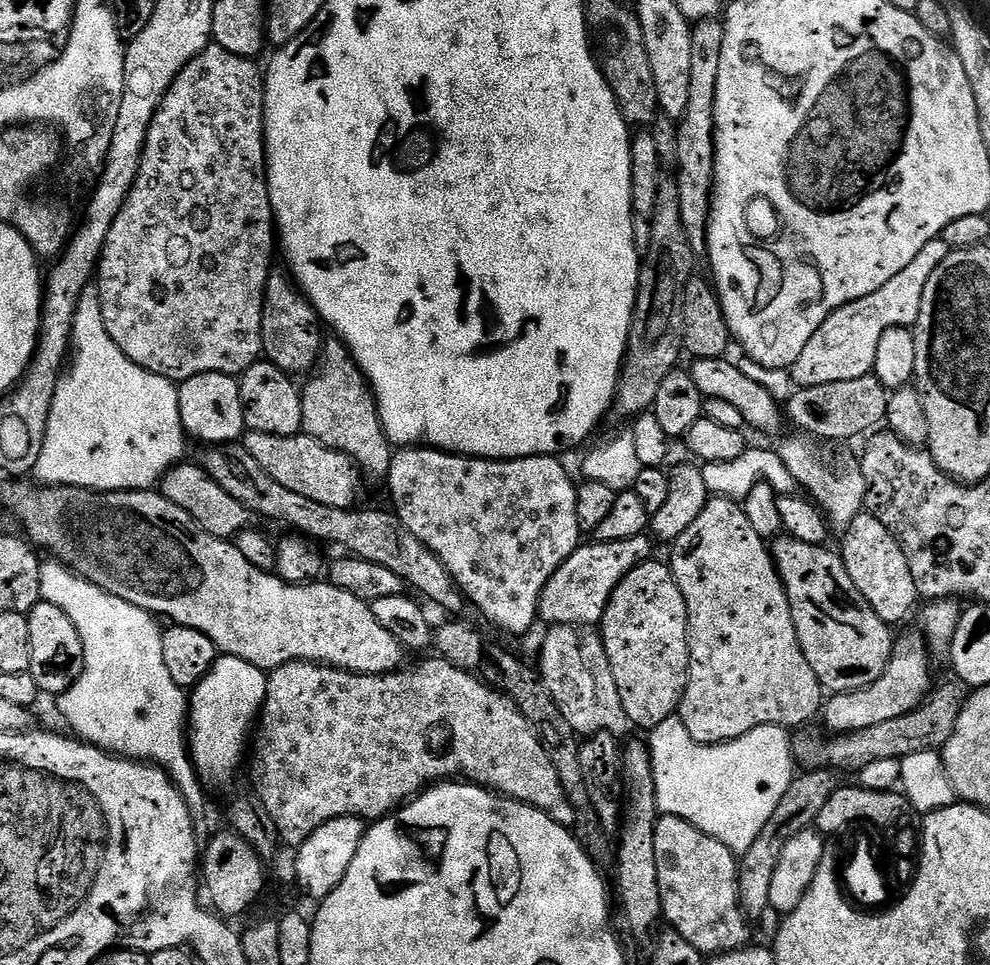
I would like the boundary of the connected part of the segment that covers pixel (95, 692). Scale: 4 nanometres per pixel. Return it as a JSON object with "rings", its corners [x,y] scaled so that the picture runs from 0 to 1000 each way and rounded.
{"rings":[[[57,578],[45,579],[40,585],[40,621],[43,625],[59,628],[73,641],[85,670],[85,693],[79,707],[75,707],[71,715],[59,722],[62,744],[87,771],[94,771],[104,779],[112,779],[130,788],[143,788],[166,797],[174,805],[184,827],[188,827],[199,867],[209,867],[210,829],[206,826],[208,817],[198,798],[198,791],[194,788],[192,767],[188,762],[192,730],[188,724],[187,714],[180,712],[176,703],[172,703],[172,694],[168,694],[168,685],[164,683],[164,651],[163,648],[158,648],[159,639],[100,609]]]}

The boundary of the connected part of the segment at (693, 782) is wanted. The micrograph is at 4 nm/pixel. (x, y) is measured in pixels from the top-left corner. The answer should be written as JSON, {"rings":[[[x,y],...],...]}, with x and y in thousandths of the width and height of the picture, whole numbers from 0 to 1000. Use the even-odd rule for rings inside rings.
{"rings":[[[682,741],[658,755],[656,763],[659,764],[654,764],[653,770],[659,776],[664,838],[672,846],[684,846],[705,856],[705,860],[717,864],[717,868],[725,868],[725,873],[729,873],[729,877],[739,883],[751,885],[758,881],[762,868],[770,864],[770,856],[778,852],[778,844],[786,839],[790,823],[798,819],[802,807],[800,763],[797,755],[788,754],[784,750],[766,752],[749,765],[734,767],[731,771],[706,771],[697,765],[686,741]]]}

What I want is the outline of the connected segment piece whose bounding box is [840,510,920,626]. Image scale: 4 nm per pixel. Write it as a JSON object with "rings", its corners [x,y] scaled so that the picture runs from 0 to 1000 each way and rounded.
{"rings":[[[873,528],[867,533],[853,548],[848,573],[852,584],[863,602],[863,607],[871,613],[871,618],[883,629],[887,636],[898,649],[905,649],[921,632],[921,628],[928,623],[926,608],[923,607],[922,595],[919,593],[915,574],[910,564],[899,553],[899,549],[888,541],[880,531]]]}

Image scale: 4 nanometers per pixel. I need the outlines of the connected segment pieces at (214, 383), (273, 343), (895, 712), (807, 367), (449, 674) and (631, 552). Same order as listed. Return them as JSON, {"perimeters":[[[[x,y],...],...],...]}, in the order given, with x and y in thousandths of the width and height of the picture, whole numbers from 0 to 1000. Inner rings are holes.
{"perimeters":[[[[213,385],[200,388],[181,399],[180,421],[184,429],[184,441],[191,453],[203,456],[206,462],[225,462],[245,453],[248,445],[244,429],[242,395],[239,391]]],[[[276,280],[271,286],[265,317],[265,366],[266,372],[281,379],[292,390],[302,391],[302,385],[314,387],[323,372],[325,347],[318,340],[321,336],[319,322],[303,302],[302,294],[287,280]]],[[[922,653],[917,659],[917,667],[911,668],[910,672],[908,668],[902,675],[897,692],[891,703],[887,703],[887,707],[883,707],[878,713],[870,713],[868,717],[846,717],[835,722],[830,734],[830,747],[832,746],[833,750],[831,753],[840,761],[862,759],[875,756],[875,752],[899,748],[899,744],[911,744],[919,740],[919,736],[937,724],[942,712],[941,692],[937,689],[936,675],[938,676],[938,673],[932,658]]],[[[952,247],[935,251],[935,255],[927,259],[927,267],[923,267],[911,284],[903,284],[895,296],[883,301],[883,305],[875,305],[875,309],[867,309],[842,321],[838,330],[822,342],[822,350],[814,354],[810,367],[806,367],[806,375],[800,377],[798,387],[801,399],[809,402],[834,400],[834,396],[856,396],[882,389],[883,370],[887,367],[891,346],[900,340],[921,340],[924,337],[927,321],[931,321],[931,301],[935,301],[939,284],[947,280],[959,260]]],[[[437,682],[437,684],[426,685],[421,692],[412,691],[405,691],[398,696],[389,696],[387,701],[368,701],[365,696],[352,696],[348,692],[334,692],[331,688],[316,688],[313,684],[295,684],[270,697],[271,714],[267,733],[263,735],[261,753],[253,771],[255,812],[259,816],[256,817],[258,825],[265,831],[265,835],[269,835],[269,844],[273,844],[279,857],[279,865],[286,874],[288,870],[289,874],[295,875],[294,877],[301,877],[309,873],[309,868],[313,868],[313,864],[321,860],[321,856],[337,848],[362,846],[369,851],[379,852],[395,846],[429,817],[456,806],[483,812],[486,817],[505,822],[506,825],[513,825],[517,829],[539,835],[570,858],[577,859],[581,855],[582,840],[572,819],[568,819],[568,810],[564,806],[564,798],[560,798],[560,790],[552,785],[552,777],[547,777],[547,769],[543,765],[541,755],[535,752],[535,748],[531,748],[531,744],[514,721],[492,709],[490,705],[486,705],[480,695],[467,694],[453,684]]],[[[658,554],[632,558],[628,562],[597,562],[583,568],[568,587],[552,603],[552,607],[545,617],[545,632],[543,635],[551,648],[575,647],[581,649],[594,649],[592,647],[605,648],[610,641],[610,633],[620,616],[622,608],[640,591],[652,582],[658,581],[659,564]]]]}

